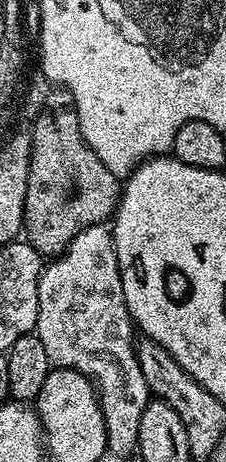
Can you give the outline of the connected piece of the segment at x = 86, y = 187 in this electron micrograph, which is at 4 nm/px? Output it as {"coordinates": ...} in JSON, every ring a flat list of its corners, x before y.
{"coordinates":[[51,90,45,98,50,107,46,107,46,115,36,115,33,120,34,131,29,132,31,161,28,193,24,201,24,239,38,250,39,255,54,257,65,248,76,233,80,233,86,227,97,227,113,220,114,212,118,209,118,200,122,195,122,183,119,176,113,175,102,163,98,167,54,167,66,165,64,147,72,139,72,133,76,133,76,137,82,137,82,134,80,123,74,123,74,115,70,115,70,111,76,110,76,107,70,107,70,95,57,95]]}

